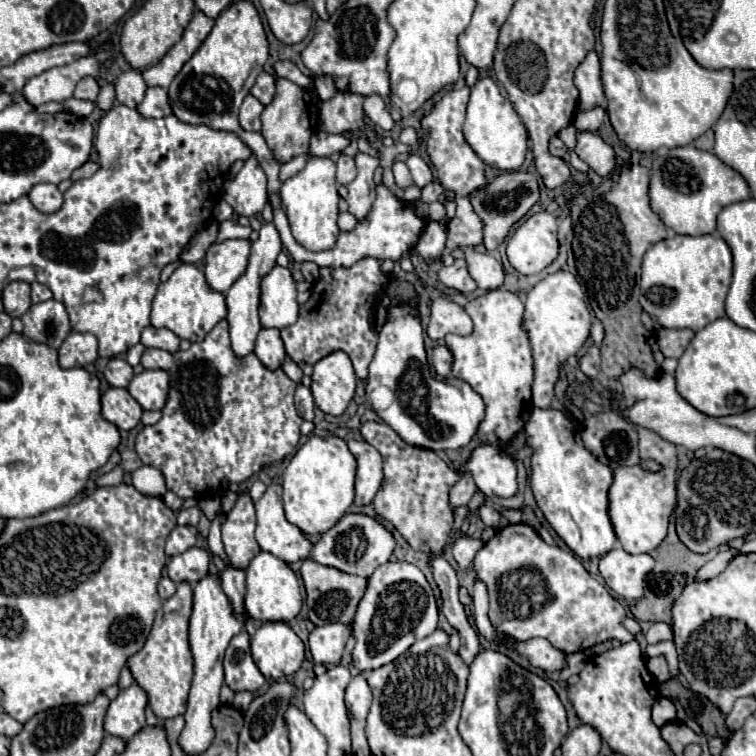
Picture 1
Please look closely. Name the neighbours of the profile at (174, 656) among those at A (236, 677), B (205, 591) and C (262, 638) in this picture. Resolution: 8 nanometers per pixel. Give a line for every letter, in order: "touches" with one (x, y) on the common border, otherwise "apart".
A: apart
B: touches (190, 649)
C: apart

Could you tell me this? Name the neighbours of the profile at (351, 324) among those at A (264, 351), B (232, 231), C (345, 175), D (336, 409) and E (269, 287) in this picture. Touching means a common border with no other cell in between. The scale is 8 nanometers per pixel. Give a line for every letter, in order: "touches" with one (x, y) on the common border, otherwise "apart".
A: touches (282, 342)
B: apart
C: apart
D: touches (346, 355)
E: touches (295, 321)

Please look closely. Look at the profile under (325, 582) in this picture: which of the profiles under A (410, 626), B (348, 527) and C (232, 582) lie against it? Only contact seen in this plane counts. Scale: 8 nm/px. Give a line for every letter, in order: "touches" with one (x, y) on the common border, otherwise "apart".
A: touches (359, 601)
B: touches (338, 569)
C: apart

